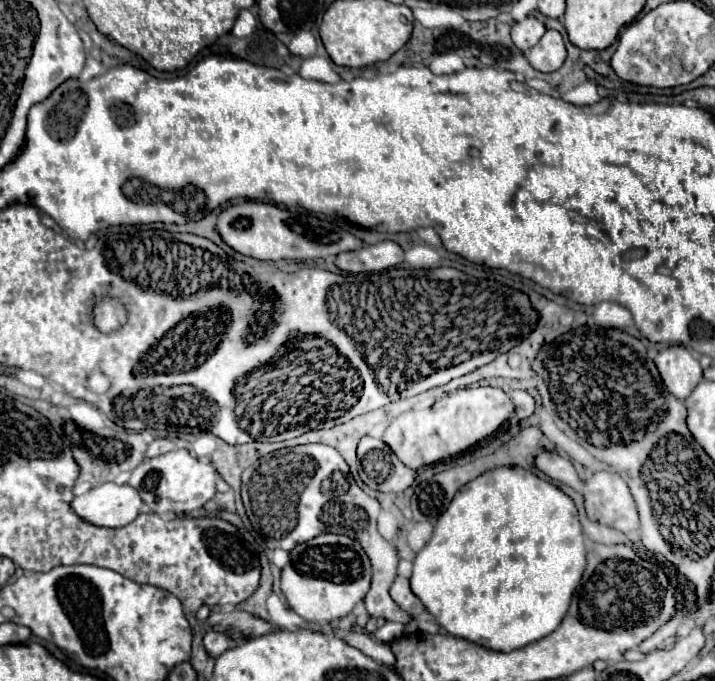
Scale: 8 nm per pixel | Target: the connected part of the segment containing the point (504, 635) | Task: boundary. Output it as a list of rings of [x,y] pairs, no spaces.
[[[502,466],[502,468],[494,468],[494,470],[478,476],[476,480],[468,482],[454,496],[450,508],[440,516],[430,542],[414,558],[414,570],[412,570],[412,576],[410,576],[410,586],[412,586],[412,592],[422,600],[424,608],[436,618],[436,624],[442,630],[446,630],[450,636],[468,640],[472,644],[478,644],[478,646],[494,650],[494,652],[512,652],[512,650],[524,648],[526,644],[548,636],[550,632],[554,632],[558,628],[564,614],[568,612],[570,598],[572,598],[572,594],[574,594],[574,590],[576,590],[576,586],[582,578],[584,566],[586,566],[584,536],[582,536],[582,528],[580,528],[580,522],[578,522],[578,512],[576,512],[576,506],[574,506],[572,498],[568,498],[554,484],[538,478],[530,470],[524,470],[520,466]]]

